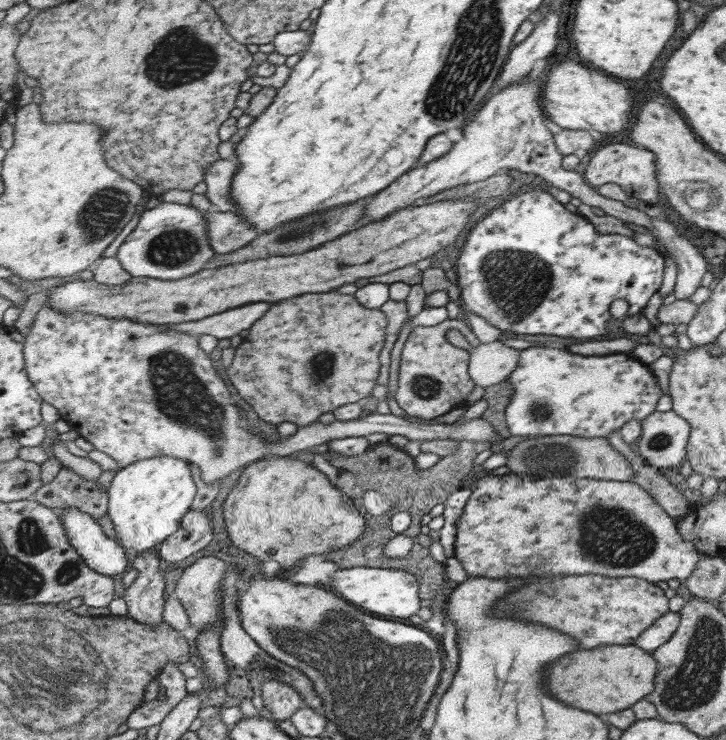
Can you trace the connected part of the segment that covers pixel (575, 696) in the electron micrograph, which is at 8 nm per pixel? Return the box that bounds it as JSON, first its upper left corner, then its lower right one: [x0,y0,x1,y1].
[547,645,659,714]

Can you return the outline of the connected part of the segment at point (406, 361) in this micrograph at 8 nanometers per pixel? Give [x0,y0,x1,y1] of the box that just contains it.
[395,319,481,419]

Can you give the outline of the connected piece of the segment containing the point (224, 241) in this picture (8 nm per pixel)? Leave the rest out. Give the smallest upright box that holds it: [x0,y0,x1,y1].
[205,211,261,253]

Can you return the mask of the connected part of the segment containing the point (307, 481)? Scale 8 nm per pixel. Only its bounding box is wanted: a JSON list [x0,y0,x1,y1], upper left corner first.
[223,455,366,568]

